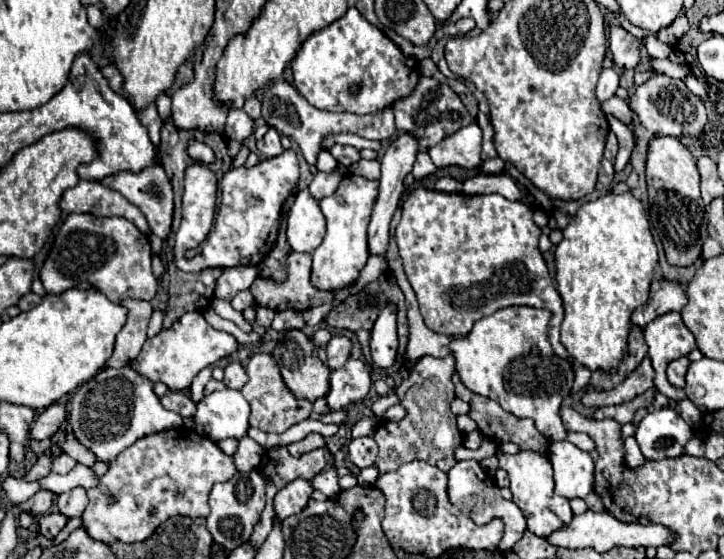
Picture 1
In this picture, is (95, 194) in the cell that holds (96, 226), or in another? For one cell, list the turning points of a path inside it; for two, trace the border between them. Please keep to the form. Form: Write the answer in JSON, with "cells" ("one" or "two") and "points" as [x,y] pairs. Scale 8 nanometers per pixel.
{"cells":"two","points":[[69,214],[92,213],[92,215],[99,215],[100,217],[124,217],[124,219],[134,223],[142,233],[148,236]]}

